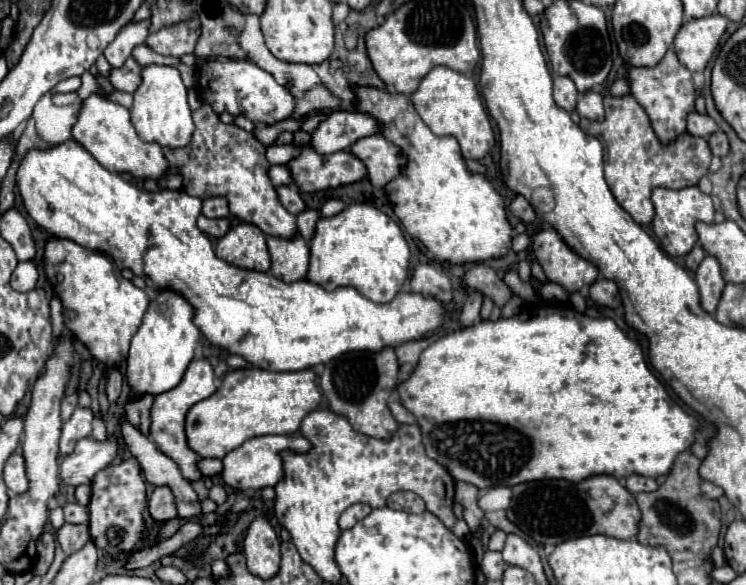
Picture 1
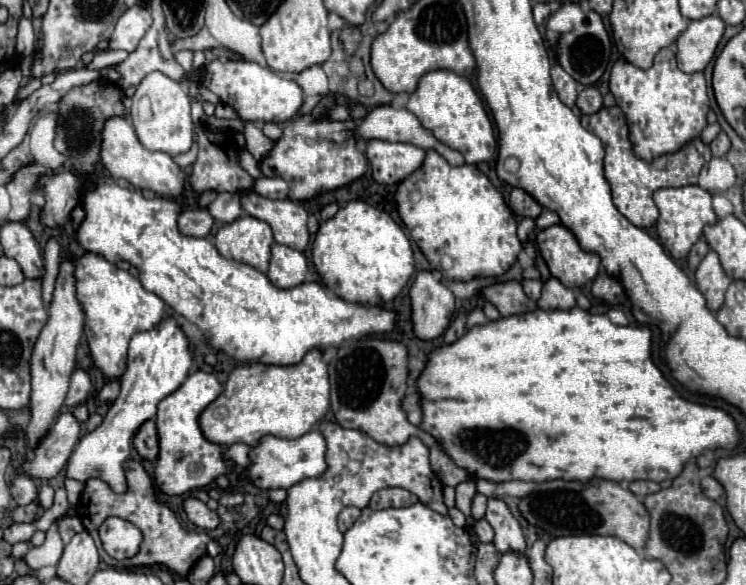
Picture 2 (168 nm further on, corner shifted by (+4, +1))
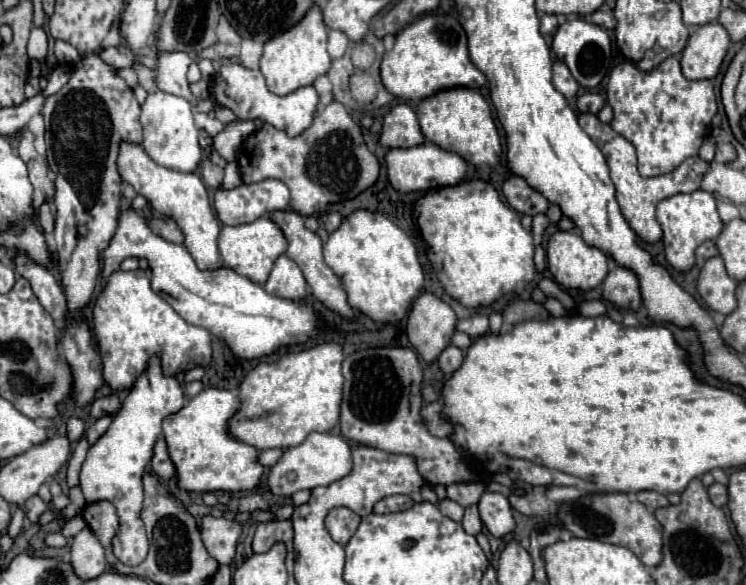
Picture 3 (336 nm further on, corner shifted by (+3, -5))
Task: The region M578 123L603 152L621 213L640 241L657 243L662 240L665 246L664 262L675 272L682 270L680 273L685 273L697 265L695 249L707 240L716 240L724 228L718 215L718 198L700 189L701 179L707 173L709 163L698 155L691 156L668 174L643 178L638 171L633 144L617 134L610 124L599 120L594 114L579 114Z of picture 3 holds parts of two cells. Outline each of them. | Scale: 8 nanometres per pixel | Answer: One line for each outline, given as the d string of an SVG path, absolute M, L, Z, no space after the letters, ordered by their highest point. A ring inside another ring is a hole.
M579 114L578 123L581 129L587 133L591 140L603 152L609 166L609 175L615 185L616 199L621 213L629 226L638 235L640 241L647 243L657 243L662 239L663 231L661 224L656 218L656 207L659 201L674 196L675 194L695 192L700 189L701 179L709 169L709 163L702 160L700 156L691 156L681 162L675 170L668 174L660 174L650 178L643 178L638 171L636 163L636 151L631 144L617 134L610 124L599 120L594 114Z
M698 189L695 192L675 194L657 204L656 218L661 224L663 231L661 240L665 246L664 262L668 263L675 272L682 270L680 273L685 273L697 265L695 249L707 240L716 240L721 234L724 224L718 215L717 200L716 195Z

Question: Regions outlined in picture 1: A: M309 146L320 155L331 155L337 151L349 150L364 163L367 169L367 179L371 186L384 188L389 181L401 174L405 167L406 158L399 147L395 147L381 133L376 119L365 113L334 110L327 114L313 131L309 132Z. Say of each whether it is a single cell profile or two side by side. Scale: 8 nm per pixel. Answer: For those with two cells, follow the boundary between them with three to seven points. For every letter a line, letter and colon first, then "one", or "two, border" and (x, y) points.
A: two, border (378, 133), (358, 138), (349, 149)

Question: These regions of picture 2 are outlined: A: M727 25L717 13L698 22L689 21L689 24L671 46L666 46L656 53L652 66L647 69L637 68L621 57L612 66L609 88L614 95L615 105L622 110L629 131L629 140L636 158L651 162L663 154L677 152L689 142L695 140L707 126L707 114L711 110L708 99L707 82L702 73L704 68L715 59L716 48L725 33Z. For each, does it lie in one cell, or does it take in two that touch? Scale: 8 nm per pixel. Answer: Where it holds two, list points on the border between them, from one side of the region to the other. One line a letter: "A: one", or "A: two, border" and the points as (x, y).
A: two, border (674, 43), (676, 47), (676, 64), (687, 73), (693, 71), (701, 72)

